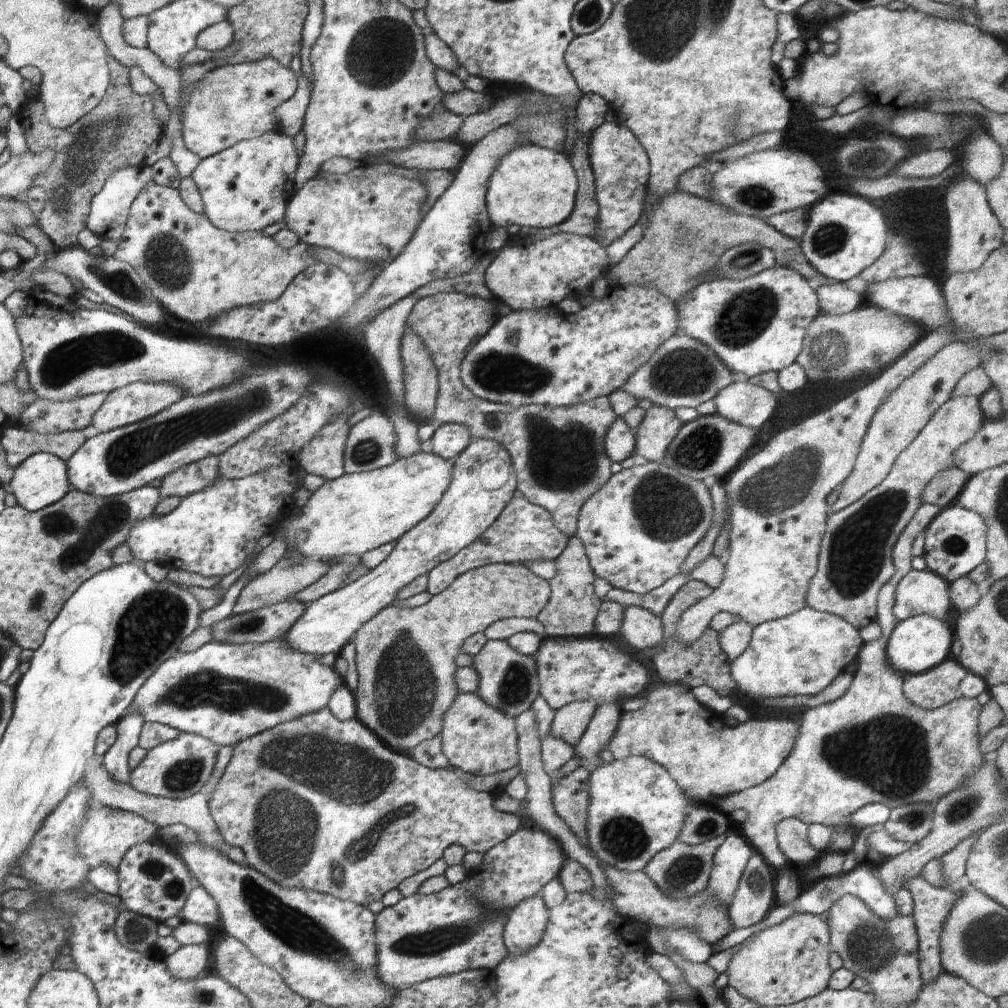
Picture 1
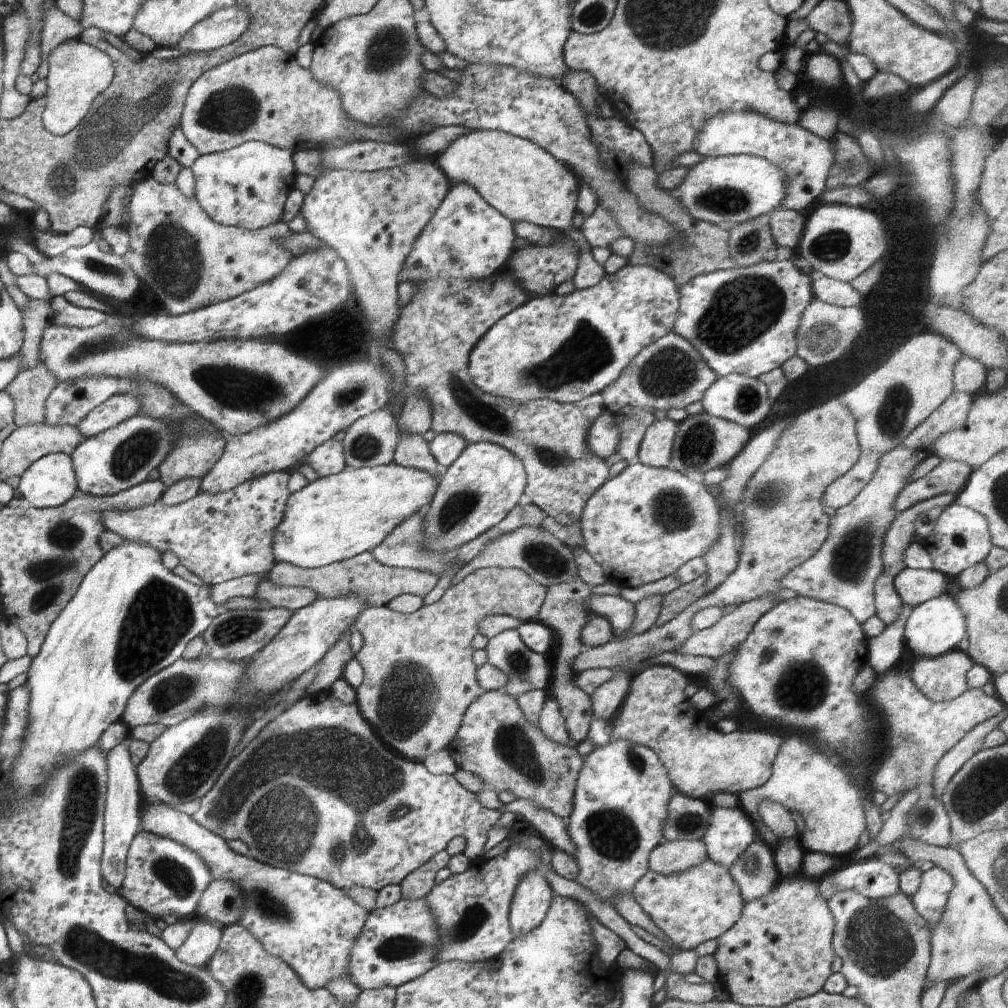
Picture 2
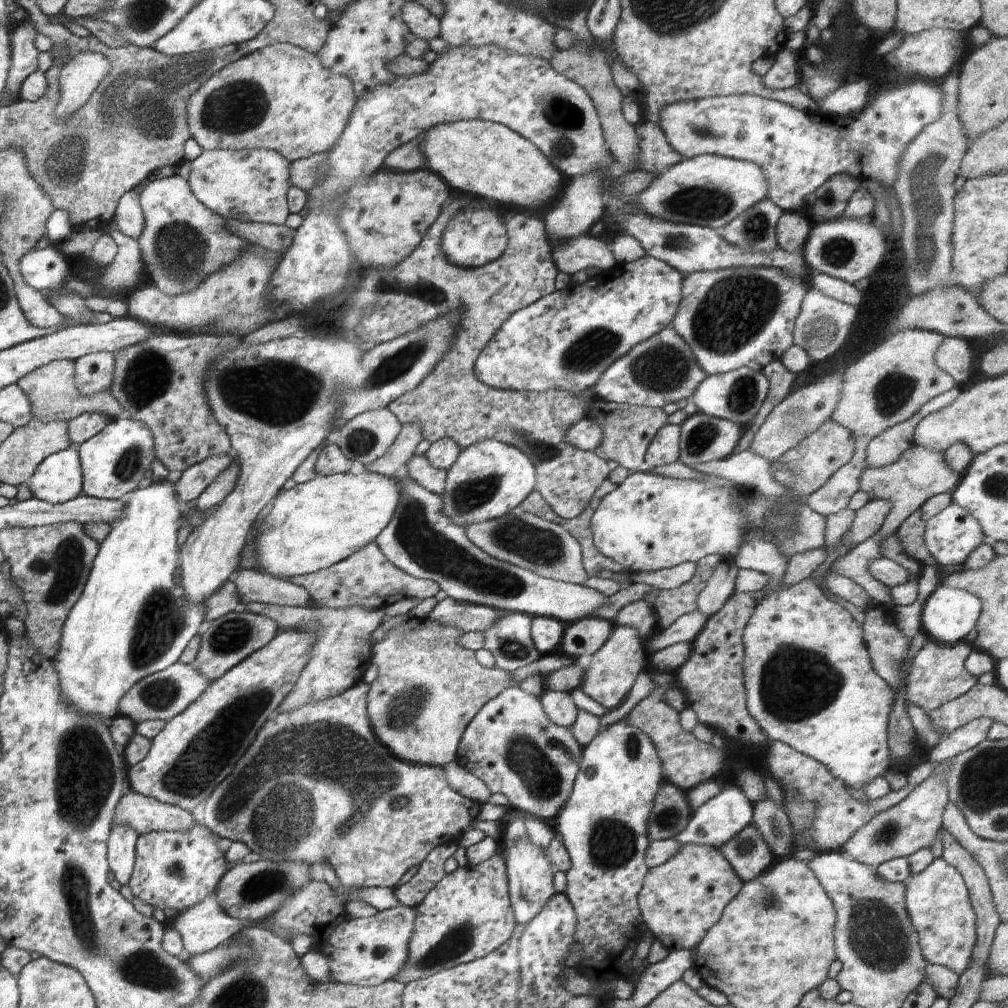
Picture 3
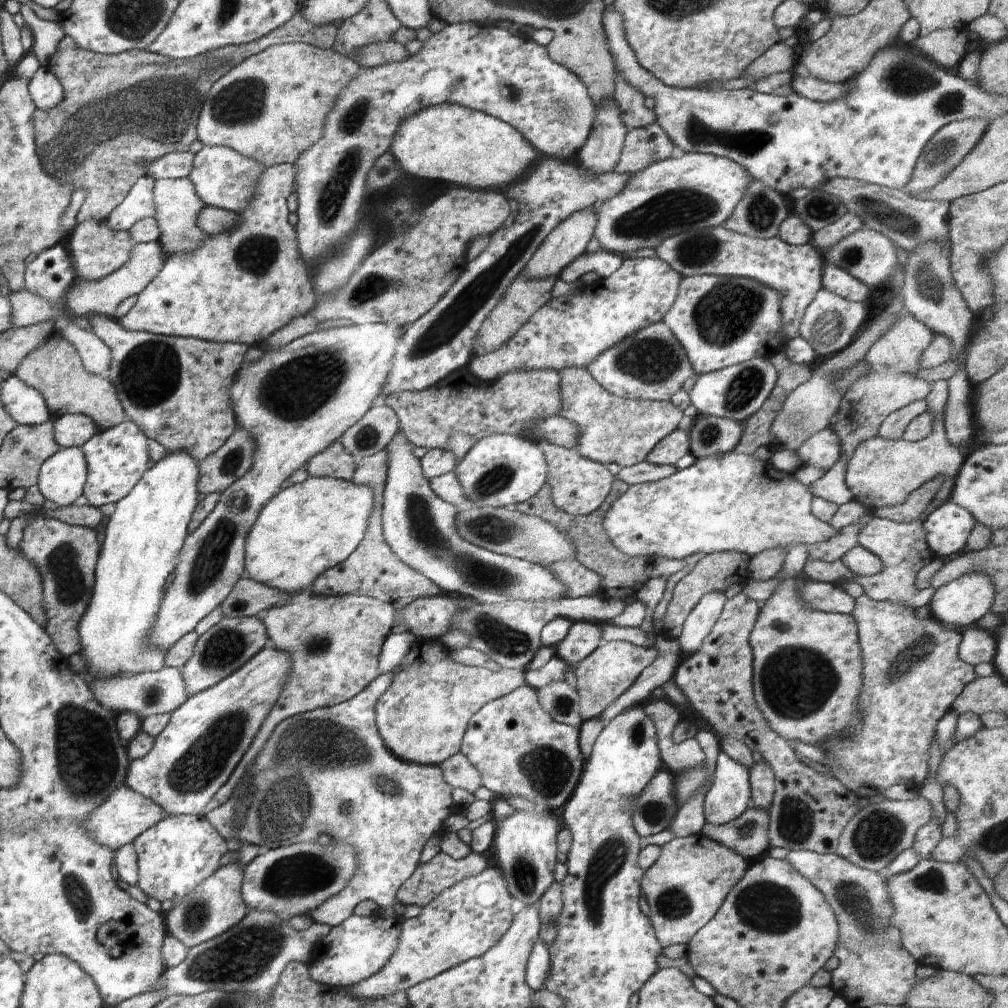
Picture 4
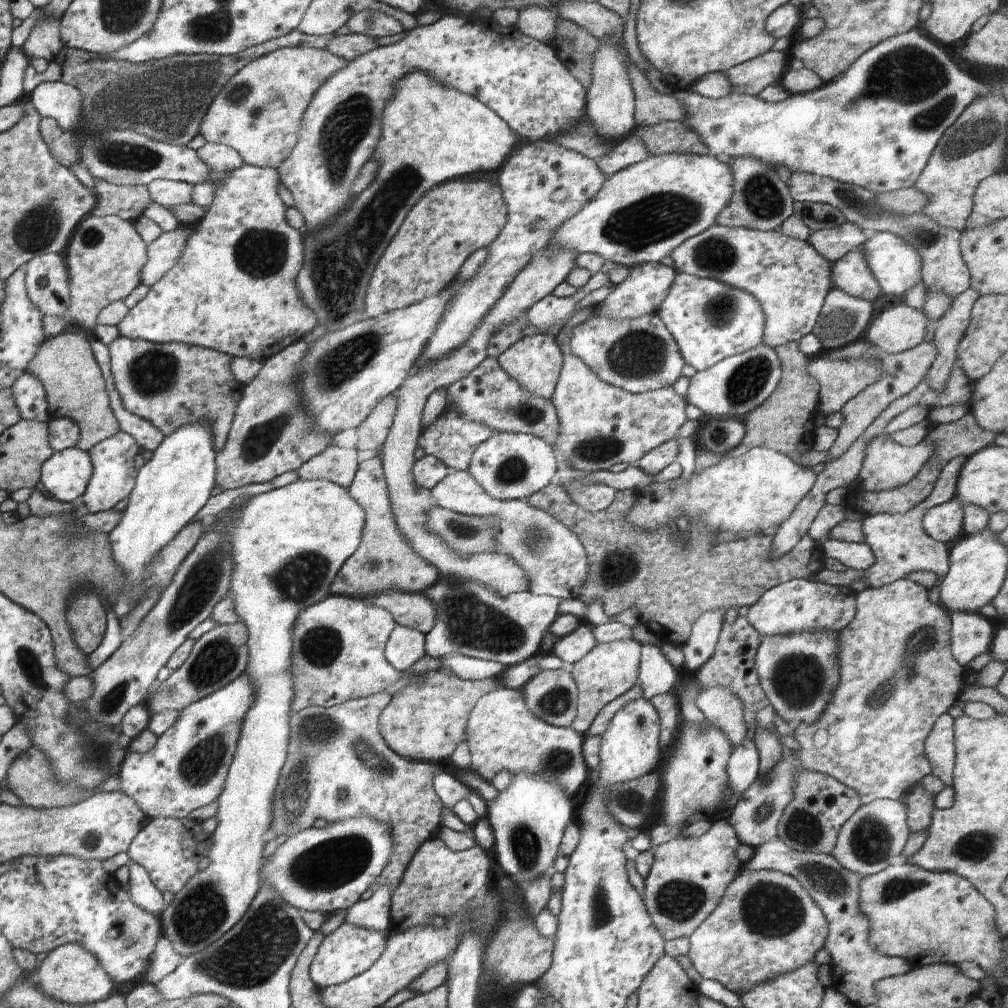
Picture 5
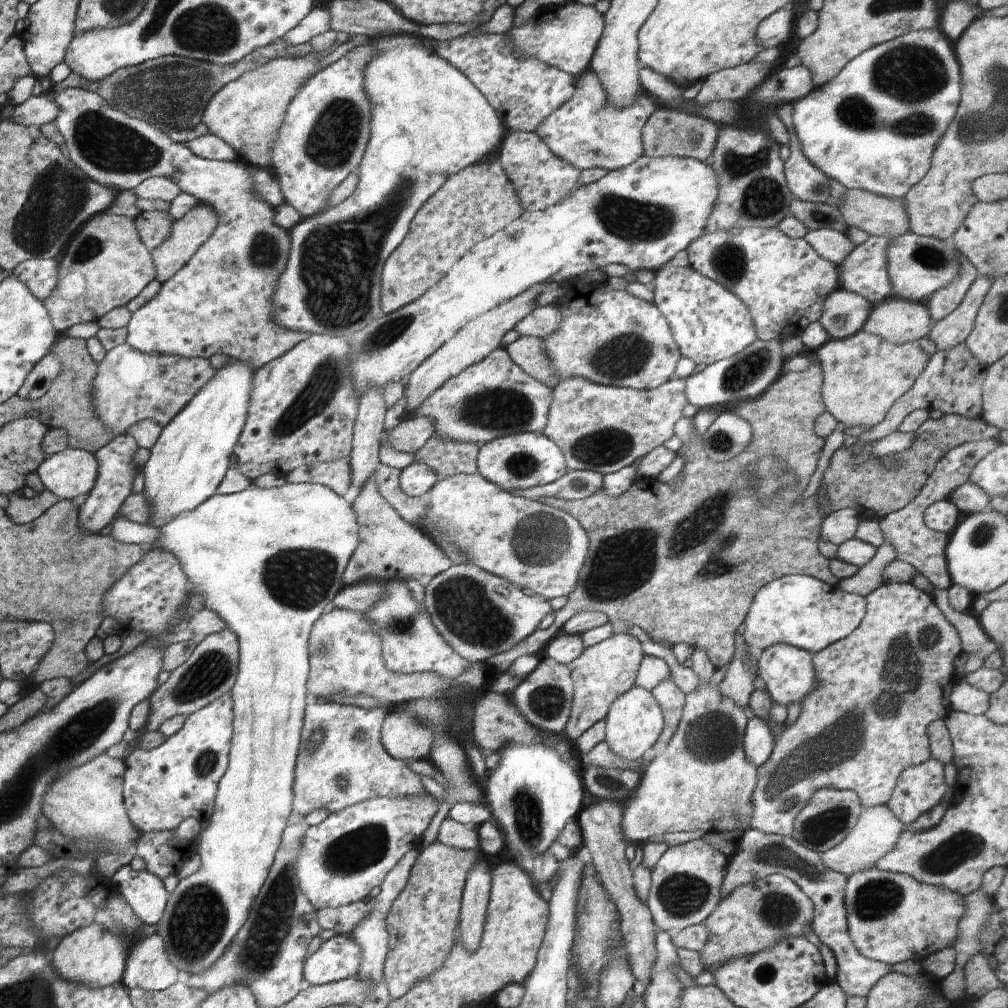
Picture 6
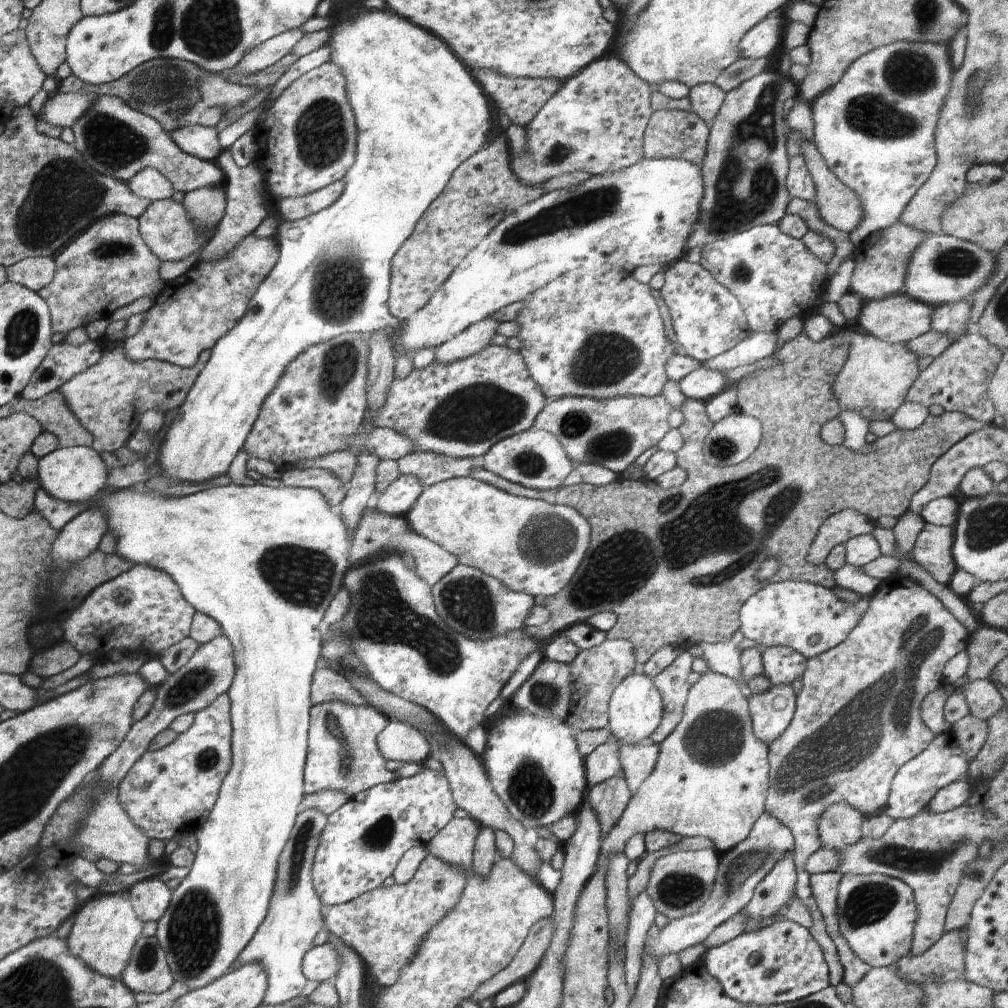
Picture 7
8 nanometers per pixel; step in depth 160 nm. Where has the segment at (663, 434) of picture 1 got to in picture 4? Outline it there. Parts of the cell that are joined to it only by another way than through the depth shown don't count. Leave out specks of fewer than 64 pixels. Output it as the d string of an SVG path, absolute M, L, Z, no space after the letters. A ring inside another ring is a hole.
M676 428L656 444L645 460L656 466L674 465L685 454L689 454L688 432Z

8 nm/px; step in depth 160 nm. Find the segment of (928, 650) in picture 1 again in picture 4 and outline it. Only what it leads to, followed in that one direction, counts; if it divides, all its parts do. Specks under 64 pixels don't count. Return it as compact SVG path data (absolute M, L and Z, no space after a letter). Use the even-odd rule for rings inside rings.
M968 573L933 591L930 602L931 616L958 630L974 626L984 614L990 611L995 595L992 581L983 573Z

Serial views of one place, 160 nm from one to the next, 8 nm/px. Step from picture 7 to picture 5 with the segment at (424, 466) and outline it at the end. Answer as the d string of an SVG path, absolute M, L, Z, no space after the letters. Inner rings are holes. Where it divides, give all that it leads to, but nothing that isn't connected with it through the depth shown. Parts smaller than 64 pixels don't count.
M447 406L446 410L436 420L433 420L433 423L427 424L421 430L417 443L426 455L435 456L450 470L466 471L476 447L487 441L494 433L495 430L488 427L487 424L465 419L465 416Z

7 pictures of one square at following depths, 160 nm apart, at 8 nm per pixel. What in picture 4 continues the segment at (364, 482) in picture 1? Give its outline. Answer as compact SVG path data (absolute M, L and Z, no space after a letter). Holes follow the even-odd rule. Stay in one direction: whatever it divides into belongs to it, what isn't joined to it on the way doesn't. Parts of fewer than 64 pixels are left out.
M308 477L302 483L296 483L288 488L282 489L272 500L265 504L249 530L245 540L245 574L244 576L257 580L267 587L277 588L278 591L284 591L291 595L299 594L300 592L311 592L312 583L329 568L335 567L342 561L345 561L348 556L356 550L360 544L362 537L365 535L367 529L367 522L373 511L373 490L368 485L359 485L354 481L347 481L344 479L337 479L332 477Z

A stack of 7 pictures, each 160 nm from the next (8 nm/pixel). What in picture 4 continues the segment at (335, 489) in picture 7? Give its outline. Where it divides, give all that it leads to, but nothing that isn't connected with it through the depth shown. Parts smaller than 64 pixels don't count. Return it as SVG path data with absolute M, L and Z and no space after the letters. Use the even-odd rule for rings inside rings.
M334 441L305 464L310 477L332 477L352 481L356 463L340 441Z

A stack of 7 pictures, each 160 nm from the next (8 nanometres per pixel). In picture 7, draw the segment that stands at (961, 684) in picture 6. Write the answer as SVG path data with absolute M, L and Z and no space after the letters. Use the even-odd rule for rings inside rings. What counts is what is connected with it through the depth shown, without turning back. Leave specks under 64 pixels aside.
M990 679L968 681L955 688L954 692L963 691L963 700L968 705L970 714L981 719L989 719L1006 704L996 684Z

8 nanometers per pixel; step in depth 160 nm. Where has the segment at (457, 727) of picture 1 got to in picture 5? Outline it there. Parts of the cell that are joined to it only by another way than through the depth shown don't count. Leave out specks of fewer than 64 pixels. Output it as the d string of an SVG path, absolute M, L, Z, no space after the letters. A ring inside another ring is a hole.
M506 686L480 697L470 711L465 728L472 772L488 782L502 770L512 776L531 773L533 777L559 785L569 799L580 791L588 774L583 757L583 737L572 727L551 725L532 715L523 691Z

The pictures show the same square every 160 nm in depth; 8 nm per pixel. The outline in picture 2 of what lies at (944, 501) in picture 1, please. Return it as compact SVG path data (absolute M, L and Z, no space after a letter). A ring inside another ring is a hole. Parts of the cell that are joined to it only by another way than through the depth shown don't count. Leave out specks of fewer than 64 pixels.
M943 460L922 478L912 481L895 500L895 511L901 513L920 501L943 495L958 494L973 470L958 461Z

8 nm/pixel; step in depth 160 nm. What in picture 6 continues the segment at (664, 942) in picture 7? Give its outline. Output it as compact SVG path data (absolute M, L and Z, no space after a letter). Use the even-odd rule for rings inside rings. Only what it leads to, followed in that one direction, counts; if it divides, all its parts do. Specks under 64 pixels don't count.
M756 829L746 830L737 839L736 850L727 864L721 898L724 899L736 887L763 879L770 874L784 875L792 879L813 902L814 916L811 920L811 930L821 944L828 946L834 953L837 962L834 982L848 997L866 996L880 978L891 972L888 963L872 960L860 954L850 938L845 907L847 877L830 870L823 863L819 853L804 848L797 840L794 840L794 837L764 834Z

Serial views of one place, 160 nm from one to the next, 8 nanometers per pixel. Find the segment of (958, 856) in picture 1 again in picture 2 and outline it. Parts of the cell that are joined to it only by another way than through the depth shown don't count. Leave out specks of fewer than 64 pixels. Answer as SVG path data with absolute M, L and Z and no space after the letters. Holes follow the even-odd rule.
M936 864L921 874L918 890L911 899L916 912L925 918L930 930L942 918L950 891L954 887L952 876Z

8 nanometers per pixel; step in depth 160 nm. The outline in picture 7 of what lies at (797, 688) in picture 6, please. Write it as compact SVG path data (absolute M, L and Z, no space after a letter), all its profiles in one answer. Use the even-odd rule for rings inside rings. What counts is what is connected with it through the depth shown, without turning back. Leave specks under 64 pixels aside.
M774 645L761 651L765 676L772 686L790 685L805 671L807 659L790 647Z

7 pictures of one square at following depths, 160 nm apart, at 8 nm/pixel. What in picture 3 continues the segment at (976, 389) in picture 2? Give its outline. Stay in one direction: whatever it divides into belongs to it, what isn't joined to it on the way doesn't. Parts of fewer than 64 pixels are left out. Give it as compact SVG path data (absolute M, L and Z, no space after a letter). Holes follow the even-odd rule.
M945 337L945 341L936 351L936 364L950 376L953 376L958 388L970 380L971 361L974 358L971 350L966 339Z

